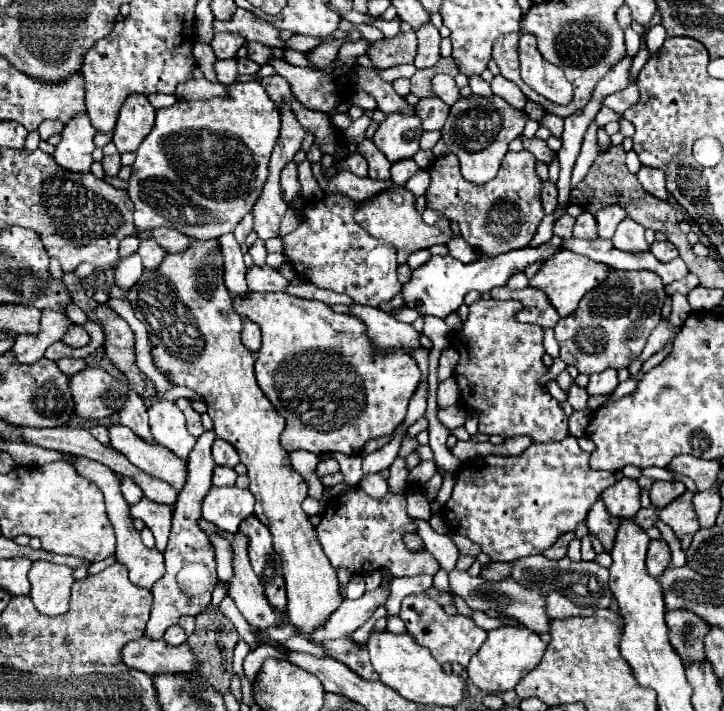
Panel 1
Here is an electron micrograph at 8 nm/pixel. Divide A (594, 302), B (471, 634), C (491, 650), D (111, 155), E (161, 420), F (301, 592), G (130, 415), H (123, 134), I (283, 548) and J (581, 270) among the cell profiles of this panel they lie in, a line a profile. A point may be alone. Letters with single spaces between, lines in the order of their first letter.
A
B
C
D
E
F I
G
H
J

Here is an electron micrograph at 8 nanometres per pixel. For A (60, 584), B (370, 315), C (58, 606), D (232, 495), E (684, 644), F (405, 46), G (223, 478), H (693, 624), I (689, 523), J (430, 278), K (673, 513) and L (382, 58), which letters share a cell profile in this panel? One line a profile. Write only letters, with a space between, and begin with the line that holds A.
A C
B
D
E H
F L
G
I K
J

